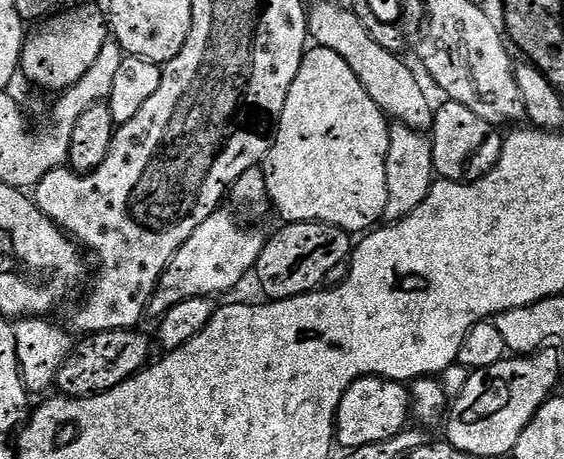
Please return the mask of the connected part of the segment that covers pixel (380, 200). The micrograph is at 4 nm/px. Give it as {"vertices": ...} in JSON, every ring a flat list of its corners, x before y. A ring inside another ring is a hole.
{"vertices":[[315,45,302,56,300,72,292,80,284,112,280,116,270,151,266,153,264,169,267,199,278,209,283,223,323,222,351,232,369,231,386,217,388,204,388,144,390,127,387,115,368,96,364,84,348,66,348,60,328,48]]}

